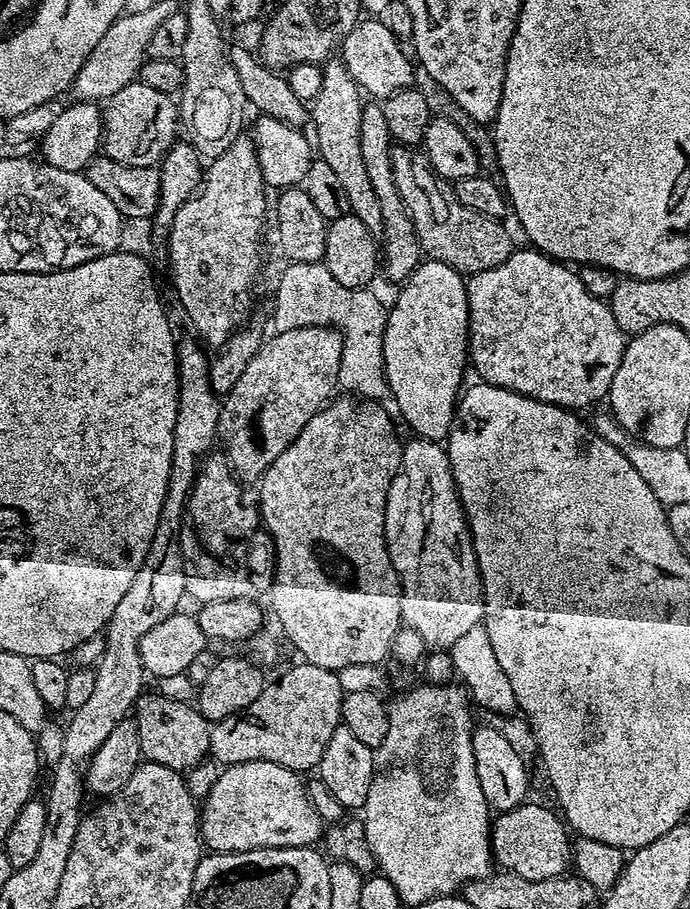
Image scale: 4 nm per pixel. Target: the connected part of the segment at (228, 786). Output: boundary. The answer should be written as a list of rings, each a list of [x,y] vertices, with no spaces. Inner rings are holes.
[[[242,762],[221,771],[214,790],[203,797],[200,830],[212,852],[307,849],[321,839],[326,825],[310,802],[301,773],[274,762]]]

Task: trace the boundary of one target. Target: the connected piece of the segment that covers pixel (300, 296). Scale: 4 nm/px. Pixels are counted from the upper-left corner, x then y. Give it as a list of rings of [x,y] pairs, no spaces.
[[[310,262],[289,263],[287,267],[288,269],[281,274],[280,281],[276,284],[276,305],[272,308],[272,320],[277,324],[275,327],[279,331],[285,332],[286,330],[298,330],[302,326],[318,326],[319,328],[335,326],[344,337],[339,387],[345,388],[348,391],[345,393],[356,398],[383,401],[383,396],[389,395],[388,379],[384,369],[384,355],[382,354],[382,342],[388,321],[386,304],[383,304],[368,288],[342,286],[342,282],[336,281],[334,274],[330,274],[330,270],[322,262],[318,264]]]

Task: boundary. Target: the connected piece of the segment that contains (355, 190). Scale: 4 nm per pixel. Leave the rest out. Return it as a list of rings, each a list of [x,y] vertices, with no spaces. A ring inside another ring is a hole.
[[[329,58],[322,67],[322,90],[318,90],[316,97],[310,101],[310,124],[316,127],[314,144],[318,149],[319,159],[333,168],[338,183],[346,189],[351,215],[356,216],[358,222],[363,222],[372,236],[383,237],[382,206],[378,206],[378,194],[374,194],[374,186],[370,186],[370,178],[362,159],[362,114],[365,97],[346,70],[343,59]]]

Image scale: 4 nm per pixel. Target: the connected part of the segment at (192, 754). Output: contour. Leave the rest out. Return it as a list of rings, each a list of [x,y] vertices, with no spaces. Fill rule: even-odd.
[[[159,694],[148,695],[141,695],[134,709],[143,759],[170,766],[170,770],[181,774],[209,759],[212,724],[202,715],[199,707],[192,705],[191,708],[191,703],[174,702],[174,698]]]

